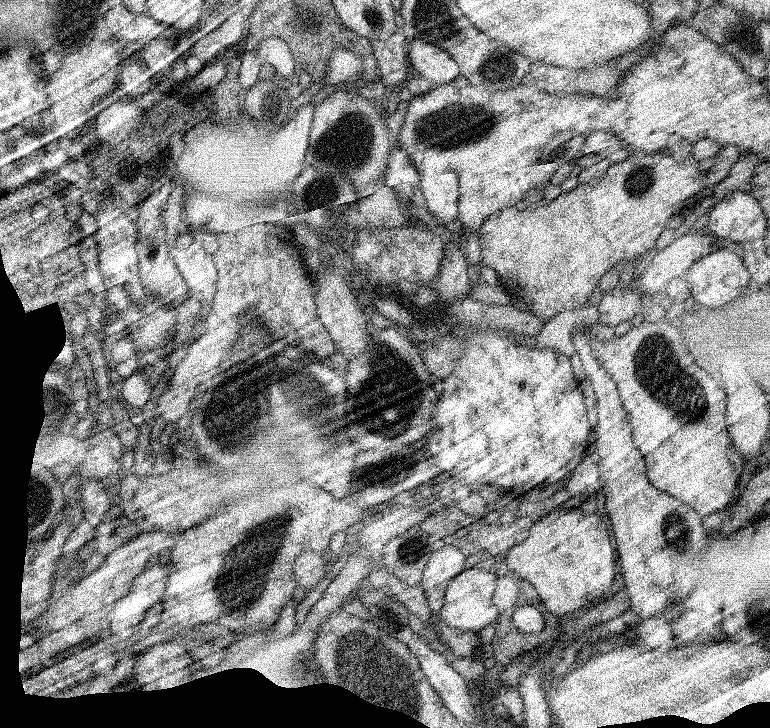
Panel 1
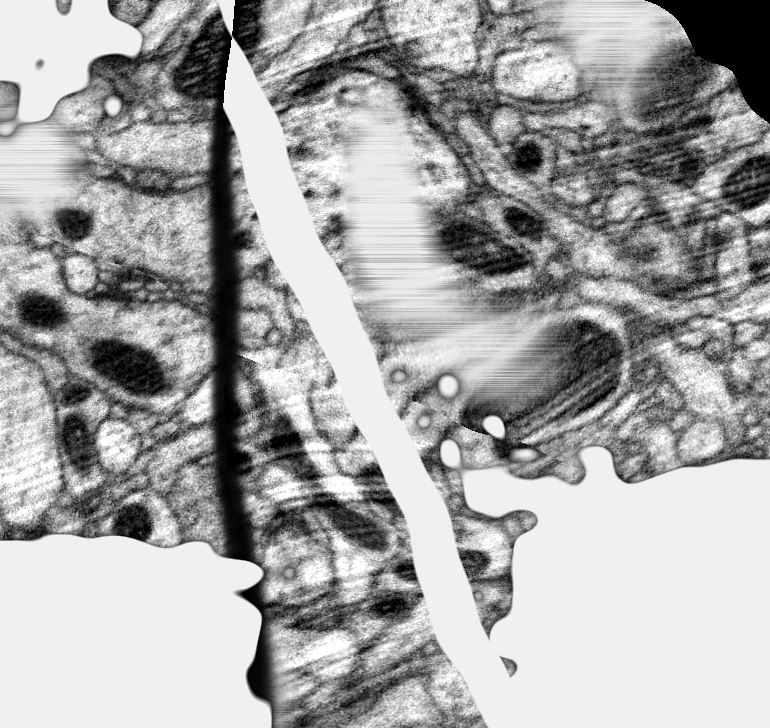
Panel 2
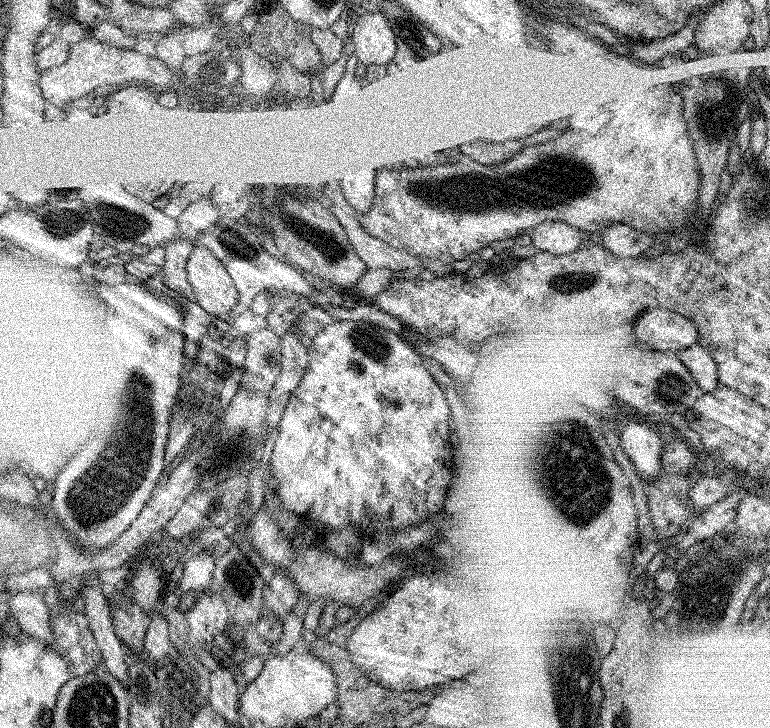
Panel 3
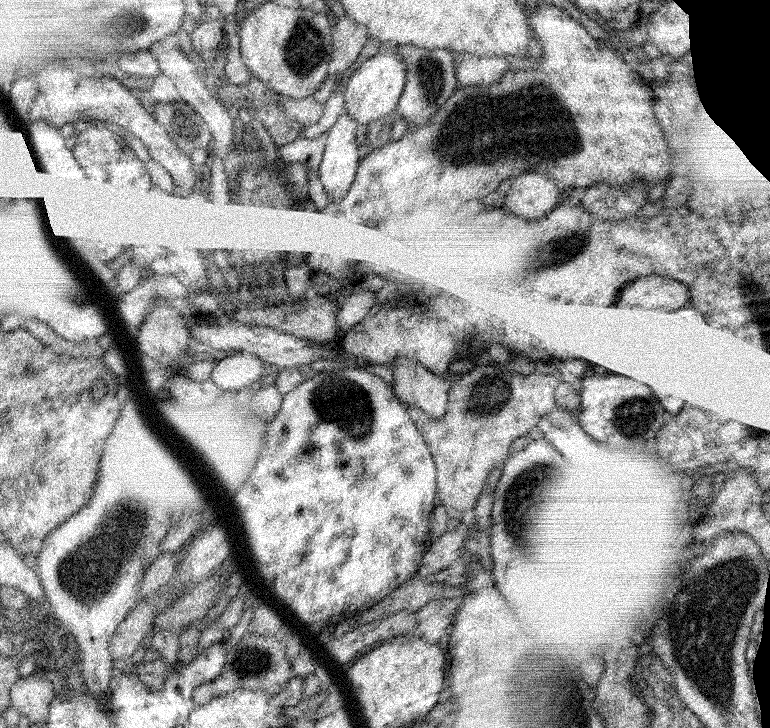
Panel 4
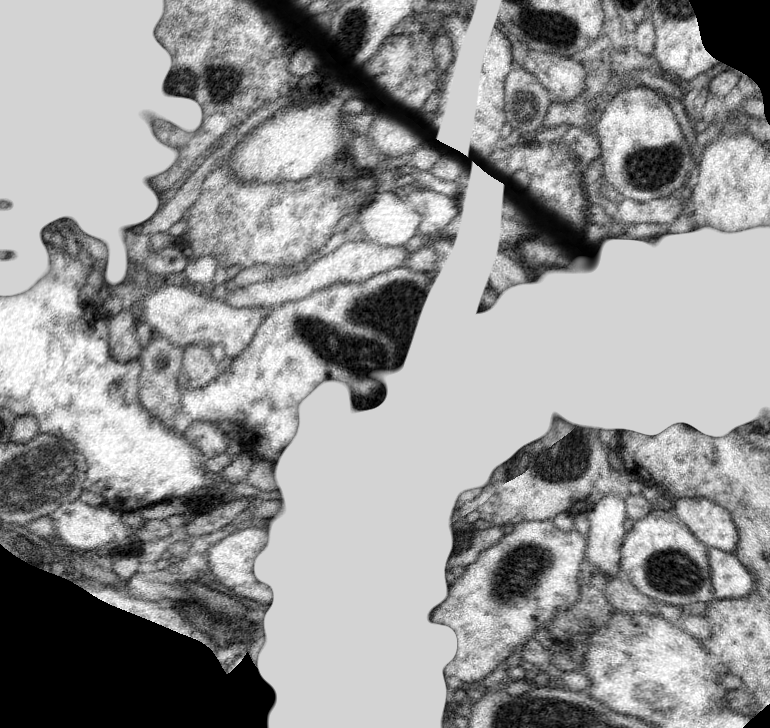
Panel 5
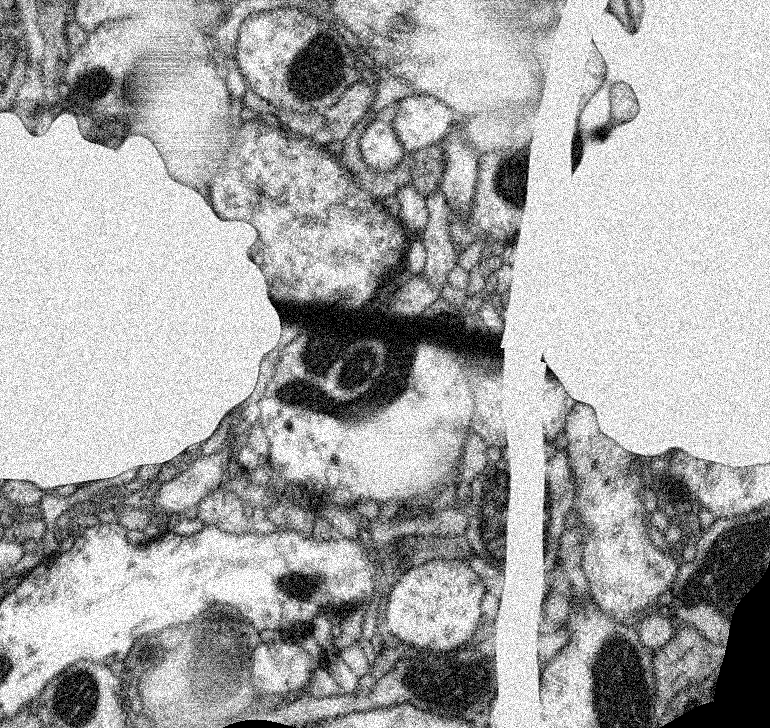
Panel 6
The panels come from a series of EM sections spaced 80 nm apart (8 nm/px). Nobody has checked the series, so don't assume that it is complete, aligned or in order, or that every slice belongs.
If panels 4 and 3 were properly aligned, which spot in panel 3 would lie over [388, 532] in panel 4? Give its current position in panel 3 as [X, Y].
[410, 452]

